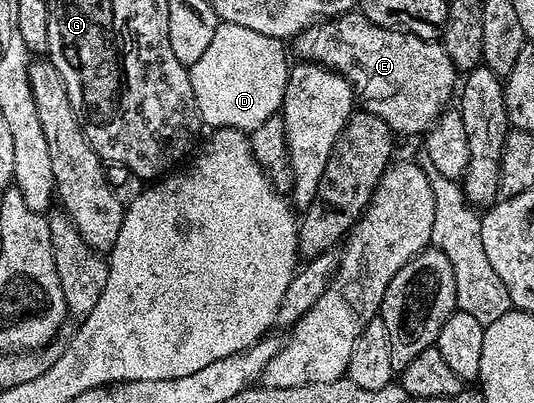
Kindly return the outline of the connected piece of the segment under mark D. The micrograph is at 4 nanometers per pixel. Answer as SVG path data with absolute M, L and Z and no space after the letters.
M218 23L215 38L207 45L207 51L199 58L199 62L188 65L191 78L191 90L195 90L197 114L201 117L202 125L210 129L238 128L246 134L254 132L267 118L278 115L281 103L285 97L285 87L289 77L291 60L285 57L286 41L276 40L267 34L259 34L259 30L247 30L247 26Z

